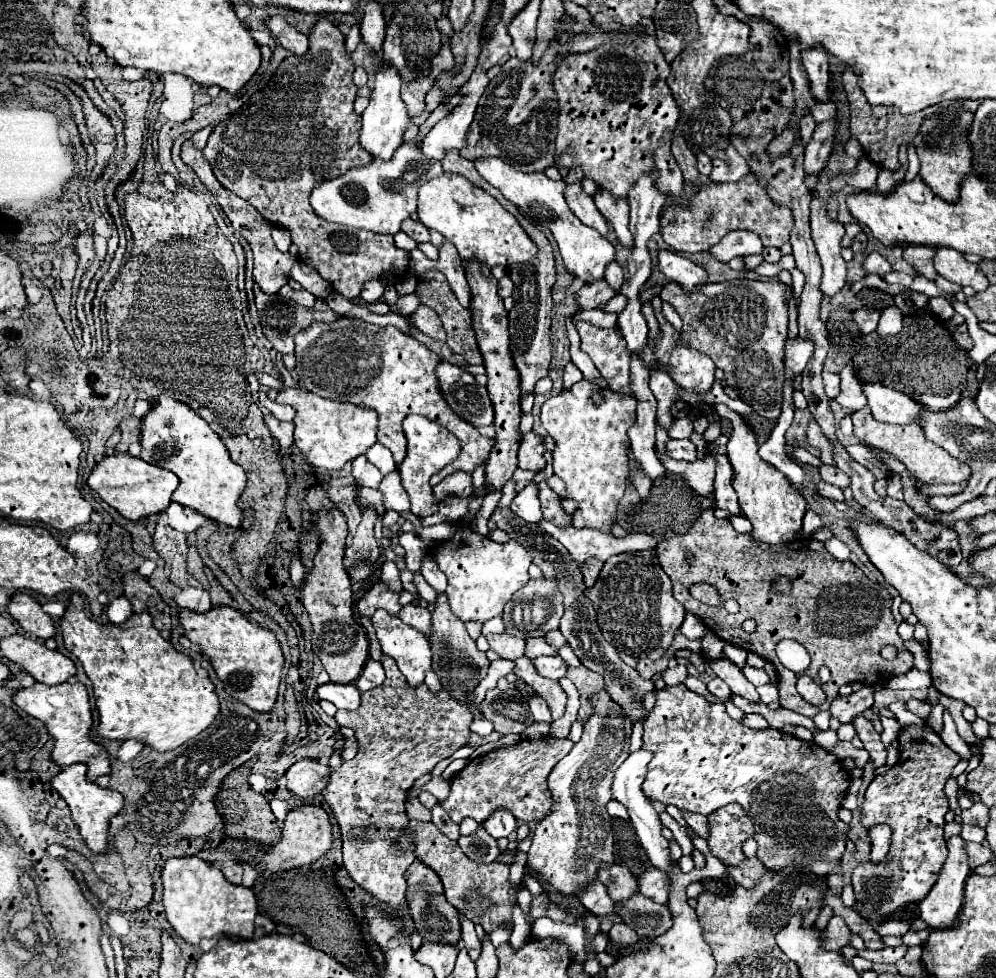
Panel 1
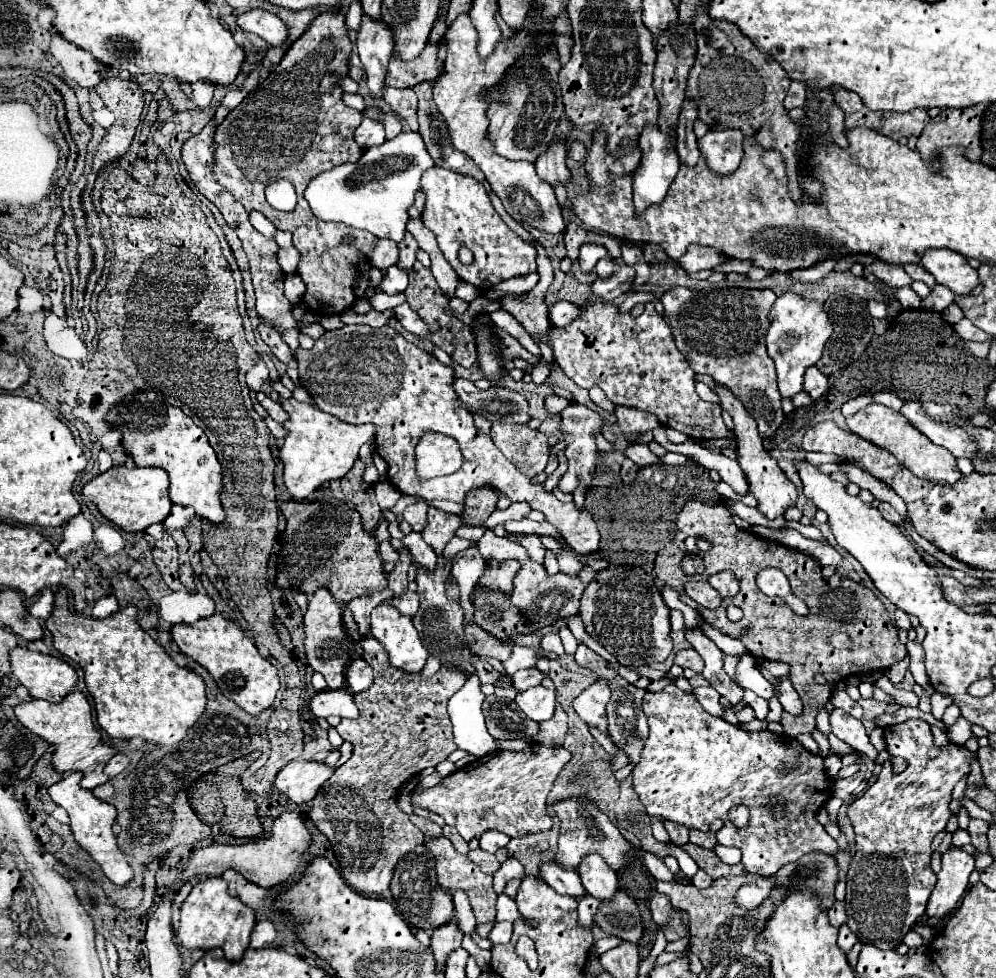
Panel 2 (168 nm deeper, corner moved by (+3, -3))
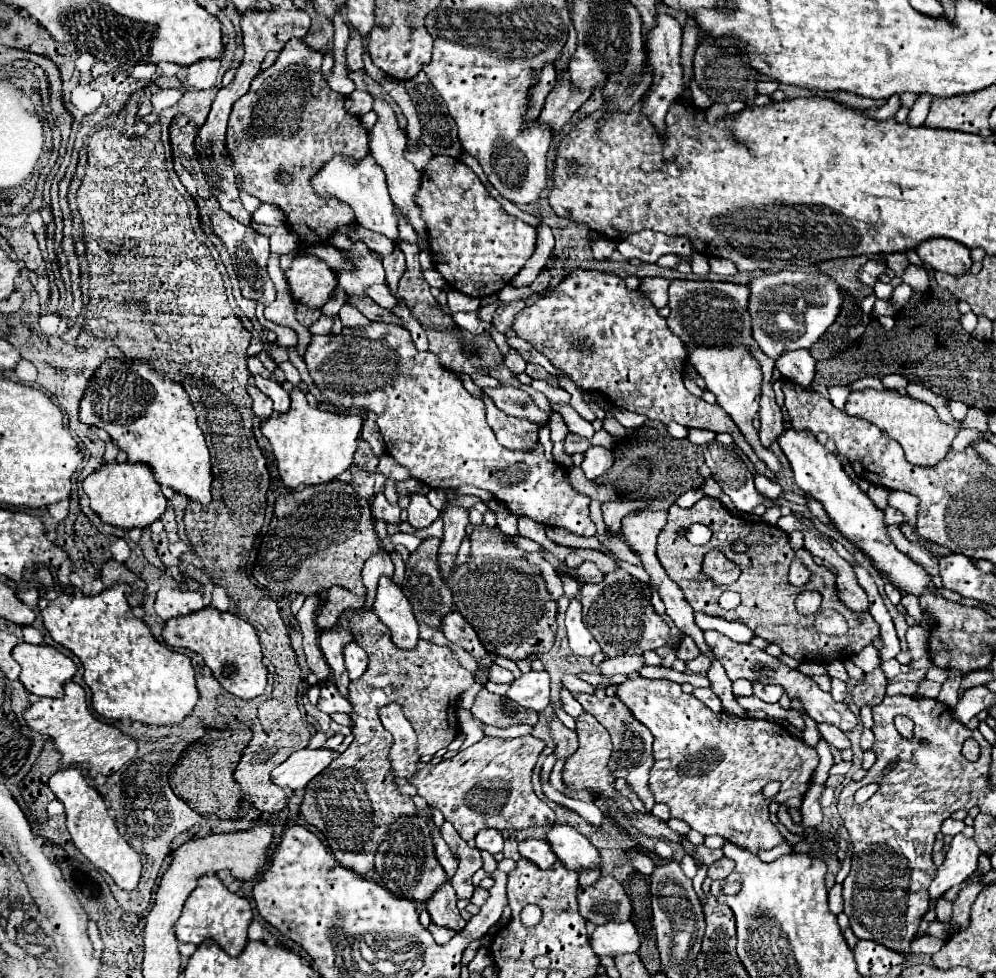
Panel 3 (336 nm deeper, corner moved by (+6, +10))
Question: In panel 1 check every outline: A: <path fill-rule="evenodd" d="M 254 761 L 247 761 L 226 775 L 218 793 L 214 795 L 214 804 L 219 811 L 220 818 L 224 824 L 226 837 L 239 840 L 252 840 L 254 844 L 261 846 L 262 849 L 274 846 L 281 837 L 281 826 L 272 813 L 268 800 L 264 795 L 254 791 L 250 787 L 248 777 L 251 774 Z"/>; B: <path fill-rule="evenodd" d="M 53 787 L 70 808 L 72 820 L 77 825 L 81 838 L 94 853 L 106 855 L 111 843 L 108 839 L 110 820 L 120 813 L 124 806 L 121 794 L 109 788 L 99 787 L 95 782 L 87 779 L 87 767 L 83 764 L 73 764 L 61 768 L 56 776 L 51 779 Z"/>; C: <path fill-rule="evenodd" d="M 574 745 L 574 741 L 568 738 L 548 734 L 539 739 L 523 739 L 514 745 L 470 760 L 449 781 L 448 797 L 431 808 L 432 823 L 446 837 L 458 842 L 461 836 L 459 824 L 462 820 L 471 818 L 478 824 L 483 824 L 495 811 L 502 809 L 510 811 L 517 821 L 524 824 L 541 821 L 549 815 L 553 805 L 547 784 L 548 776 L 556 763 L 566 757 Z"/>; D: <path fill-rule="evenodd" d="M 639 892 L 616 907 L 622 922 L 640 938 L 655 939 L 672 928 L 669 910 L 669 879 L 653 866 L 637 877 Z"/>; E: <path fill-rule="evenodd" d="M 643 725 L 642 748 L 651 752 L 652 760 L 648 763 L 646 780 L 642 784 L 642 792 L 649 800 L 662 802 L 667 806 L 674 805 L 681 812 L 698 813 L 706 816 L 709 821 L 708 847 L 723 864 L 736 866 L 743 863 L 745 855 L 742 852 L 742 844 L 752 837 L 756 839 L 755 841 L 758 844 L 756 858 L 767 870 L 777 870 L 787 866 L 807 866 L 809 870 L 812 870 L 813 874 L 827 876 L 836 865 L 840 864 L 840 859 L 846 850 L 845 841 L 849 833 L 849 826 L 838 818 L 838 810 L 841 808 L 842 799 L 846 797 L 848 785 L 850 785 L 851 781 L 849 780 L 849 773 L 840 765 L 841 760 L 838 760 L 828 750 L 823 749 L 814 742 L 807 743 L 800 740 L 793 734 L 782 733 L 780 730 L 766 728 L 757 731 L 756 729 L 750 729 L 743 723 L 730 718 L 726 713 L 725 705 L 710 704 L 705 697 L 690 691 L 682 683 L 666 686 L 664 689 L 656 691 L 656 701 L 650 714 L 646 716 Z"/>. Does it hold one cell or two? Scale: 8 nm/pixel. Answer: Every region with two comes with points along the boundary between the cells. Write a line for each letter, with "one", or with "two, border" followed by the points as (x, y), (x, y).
A: one
B: one
C: two, border (439, 803), (439, 806), (458, 824)
D: two, border (638, 892), (659, 904), (667, 905)
E: two, border (706, 817), (717, 808), (736, 802), (743, 808), (747, 817), (752, 822), (753, 836)

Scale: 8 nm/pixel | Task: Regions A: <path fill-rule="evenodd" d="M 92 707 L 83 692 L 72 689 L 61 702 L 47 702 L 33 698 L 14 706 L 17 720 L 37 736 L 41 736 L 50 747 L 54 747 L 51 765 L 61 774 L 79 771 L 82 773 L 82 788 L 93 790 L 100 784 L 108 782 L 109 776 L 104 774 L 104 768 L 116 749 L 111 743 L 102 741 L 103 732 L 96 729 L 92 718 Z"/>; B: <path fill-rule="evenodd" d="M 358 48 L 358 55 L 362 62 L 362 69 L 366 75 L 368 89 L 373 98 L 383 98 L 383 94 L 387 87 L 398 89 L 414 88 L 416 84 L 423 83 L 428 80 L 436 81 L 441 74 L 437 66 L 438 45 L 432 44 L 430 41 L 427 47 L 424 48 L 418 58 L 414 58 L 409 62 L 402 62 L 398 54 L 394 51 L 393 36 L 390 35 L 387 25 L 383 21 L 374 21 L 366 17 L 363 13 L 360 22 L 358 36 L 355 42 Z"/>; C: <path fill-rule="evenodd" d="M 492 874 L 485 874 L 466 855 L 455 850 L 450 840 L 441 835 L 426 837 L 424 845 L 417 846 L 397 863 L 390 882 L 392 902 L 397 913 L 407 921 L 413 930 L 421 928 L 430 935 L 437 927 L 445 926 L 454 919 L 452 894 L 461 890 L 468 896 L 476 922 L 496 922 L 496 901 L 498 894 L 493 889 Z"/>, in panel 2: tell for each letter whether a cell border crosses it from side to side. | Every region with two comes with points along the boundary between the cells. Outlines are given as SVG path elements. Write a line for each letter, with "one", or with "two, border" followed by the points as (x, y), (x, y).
A: one
B: two, border (395, 52), (390, 57), (386, 71), (385, 83), (388, 86)
C: two, border (424, 845), (434, 857), (434, 870), (438, 884), (451, 895)

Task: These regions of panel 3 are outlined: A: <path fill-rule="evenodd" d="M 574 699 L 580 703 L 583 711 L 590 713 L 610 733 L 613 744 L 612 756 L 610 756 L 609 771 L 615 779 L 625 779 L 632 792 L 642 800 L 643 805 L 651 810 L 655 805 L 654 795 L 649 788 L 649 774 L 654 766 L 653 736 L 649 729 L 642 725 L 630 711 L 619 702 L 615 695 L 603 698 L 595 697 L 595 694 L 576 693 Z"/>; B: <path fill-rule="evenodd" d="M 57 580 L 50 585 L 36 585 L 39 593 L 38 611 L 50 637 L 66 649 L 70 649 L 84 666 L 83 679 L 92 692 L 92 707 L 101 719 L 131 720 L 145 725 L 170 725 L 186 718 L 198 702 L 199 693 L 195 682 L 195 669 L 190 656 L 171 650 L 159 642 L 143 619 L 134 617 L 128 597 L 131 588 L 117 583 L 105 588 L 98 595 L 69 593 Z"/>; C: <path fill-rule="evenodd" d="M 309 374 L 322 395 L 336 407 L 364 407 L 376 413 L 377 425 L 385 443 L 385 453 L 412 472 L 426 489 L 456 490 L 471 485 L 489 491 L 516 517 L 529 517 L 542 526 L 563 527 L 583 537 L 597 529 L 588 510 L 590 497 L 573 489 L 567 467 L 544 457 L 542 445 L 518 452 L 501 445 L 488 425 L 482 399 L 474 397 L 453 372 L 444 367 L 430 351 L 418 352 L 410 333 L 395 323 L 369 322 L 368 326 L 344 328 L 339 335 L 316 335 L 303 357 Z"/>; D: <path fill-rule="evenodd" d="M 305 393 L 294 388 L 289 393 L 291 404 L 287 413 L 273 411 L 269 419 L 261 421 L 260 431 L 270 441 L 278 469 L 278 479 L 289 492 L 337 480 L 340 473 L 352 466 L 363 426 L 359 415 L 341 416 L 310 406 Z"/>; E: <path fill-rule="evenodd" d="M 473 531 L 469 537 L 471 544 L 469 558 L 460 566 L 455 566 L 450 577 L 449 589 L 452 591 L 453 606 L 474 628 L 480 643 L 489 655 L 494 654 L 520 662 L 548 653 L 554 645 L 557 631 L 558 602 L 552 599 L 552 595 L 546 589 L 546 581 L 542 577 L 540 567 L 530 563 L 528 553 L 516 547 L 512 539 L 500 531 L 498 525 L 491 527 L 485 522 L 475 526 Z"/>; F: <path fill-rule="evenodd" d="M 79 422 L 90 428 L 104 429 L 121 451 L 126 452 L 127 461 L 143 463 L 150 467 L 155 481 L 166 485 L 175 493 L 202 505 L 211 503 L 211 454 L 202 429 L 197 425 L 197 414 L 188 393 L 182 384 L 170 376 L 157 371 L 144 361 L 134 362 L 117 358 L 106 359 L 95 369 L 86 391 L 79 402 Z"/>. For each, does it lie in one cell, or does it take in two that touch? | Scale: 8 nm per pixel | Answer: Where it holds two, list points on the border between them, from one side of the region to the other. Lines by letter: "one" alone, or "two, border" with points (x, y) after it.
A: one
B: one
C: one
D: one
E: one
F: one

